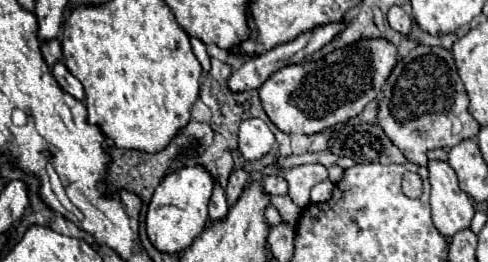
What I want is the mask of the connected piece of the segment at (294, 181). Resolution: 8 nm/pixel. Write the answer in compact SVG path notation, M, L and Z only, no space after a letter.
M303 164L303 166L293 166L285 172L285 180L289 184L289 198L299 206L305 208L309 204L309 192L311 188L327 180L327 170L321 164Z

